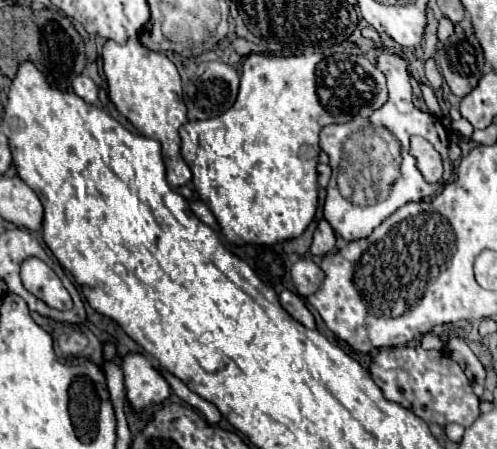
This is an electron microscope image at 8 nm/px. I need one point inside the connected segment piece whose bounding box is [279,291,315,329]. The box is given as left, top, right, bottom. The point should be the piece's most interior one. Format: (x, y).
(292, 303)

